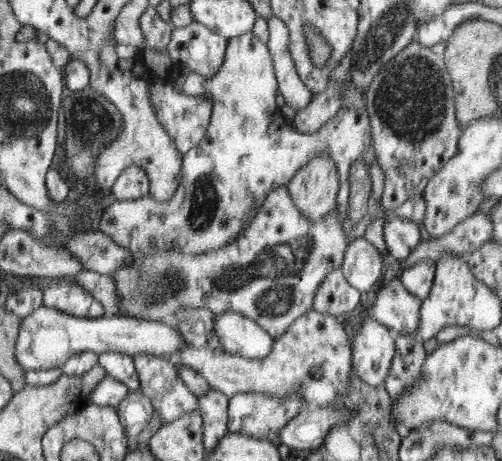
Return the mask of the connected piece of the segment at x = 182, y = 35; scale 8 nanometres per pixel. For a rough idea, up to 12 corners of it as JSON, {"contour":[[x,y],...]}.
{"contour":[[194,20],[173,30],[173,62],[212,77],[227,39]]}

